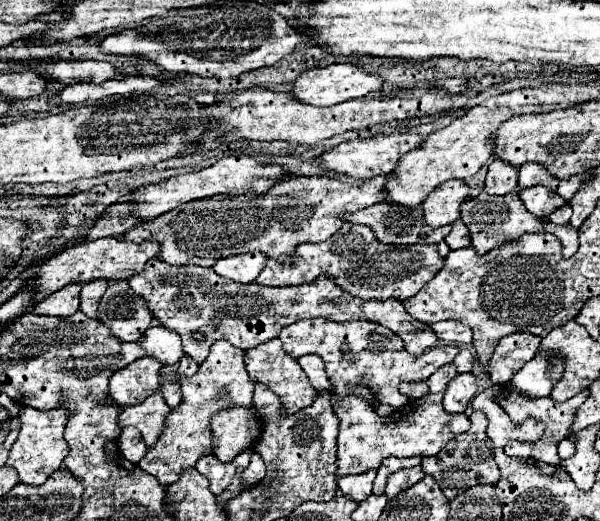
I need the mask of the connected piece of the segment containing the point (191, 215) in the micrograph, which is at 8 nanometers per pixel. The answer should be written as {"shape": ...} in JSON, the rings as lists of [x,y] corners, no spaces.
{"shape":[[[387,176],[367,179],[361,185],[341,183],[331,177],[291,177],[277,183],[265,195],[217,195],[191,203],[183,203],[167,215],[159,215],[151,221],[135,225],[123,235],[125,241],[159,243],[159,257],[169,265],[201,265],[213,267],[217,259],[261,251],[269,259],[279,259],[281,263],[291,263],[295,247],[301,243],[319,243],[337,233],[343,225],[337,213],[359,211],[375,205],[385,195]]]}

